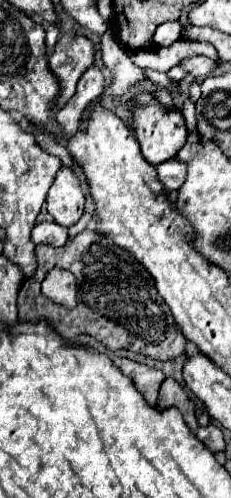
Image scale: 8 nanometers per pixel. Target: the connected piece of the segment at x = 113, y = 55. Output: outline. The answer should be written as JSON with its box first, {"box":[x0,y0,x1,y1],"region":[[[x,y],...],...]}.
{"box":[101,33,145,95],"region":[[[105,33],[101,37],[101,53],[103,53],[105,65],[113,73],[111,95],[123,95],[131,91],[145,77],[143,69],[131,63],[127,51],[119,45],[119,41],[111,33]]]}

